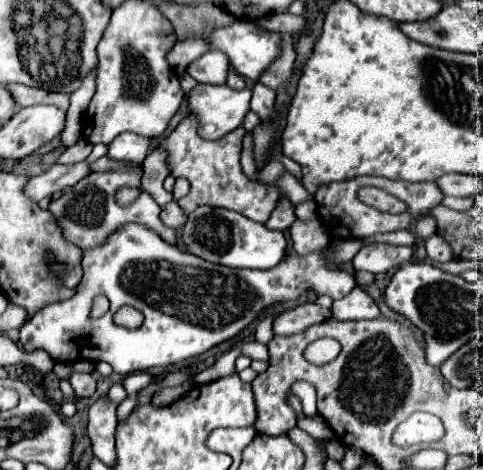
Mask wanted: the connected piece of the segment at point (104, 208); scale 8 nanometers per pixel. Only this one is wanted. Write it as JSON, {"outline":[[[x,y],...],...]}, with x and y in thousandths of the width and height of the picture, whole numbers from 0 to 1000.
{"outline":[[[273,353],[273,357],[261,357],[261,362],[236,362],[236,366],[190,366],[182,379],[166,383],[149,404],[141,404],[124,421],[108,426],[104,451],[116,460],[116,468],[133,485],[133,506],[145,506],[145,515],[166,523],[170,532],[190,532],[190,528],[211,523],[219,515],[219,506],[228,498],[236,498],[240,489],[248,489],[257,477],[294,477],[294,481],[319,489],[340,515],[364,519],[364,489],[344,485],[331,472],[331,464],[327,464],[331,438],[323,434],[323,426],[311,413],[294,409],[290,421],[261,443],[248,443],[236,430],[236,413],[248,396],[286,400],[290,379],[294,379],[294,357],[290,353]]]}

